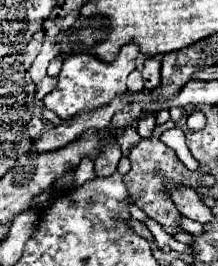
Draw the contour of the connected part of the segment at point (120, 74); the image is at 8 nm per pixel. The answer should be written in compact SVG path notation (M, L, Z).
M126 45L116 61L104 63L92 55L72 55L64 61L58 85L54 87L52 93L44 97L46 109L54 111L60 119L70 119L72 115L80 111L94 111L98 107L108 105L116 95L126 93L126 77L134 71L134 59L138 57L138 49L134 45Z

